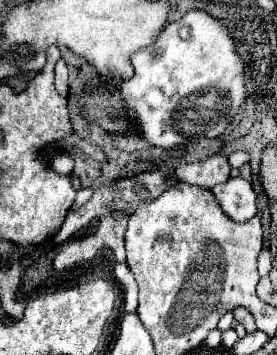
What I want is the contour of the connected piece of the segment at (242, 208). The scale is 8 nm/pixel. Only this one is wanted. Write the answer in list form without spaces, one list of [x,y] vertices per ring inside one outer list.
[[[237,177],[225,183],[219,183],[211,189],[223,213],[233,221],[247,221],[257,213],[255,191],[249,181]]]

